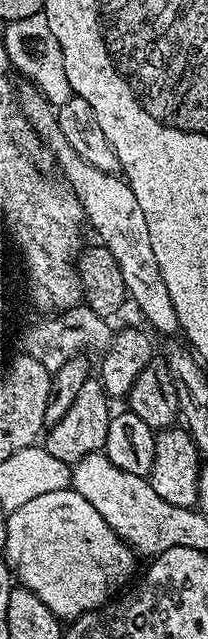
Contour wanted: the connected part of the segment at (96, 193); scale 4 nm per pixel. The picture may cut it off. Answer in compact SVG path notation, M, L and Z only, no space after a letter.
M23 83L17 89L19 109L25 119L31 124L32 134L40 142L51 148L57 164L63 168L62 180L70 185L77 199L83 204L83 214L86 222L99 232L98 240L117 259L117 267L121 267L121 277L125 279L127 296L137 308L143 312L143 317L151 321L155 329L163 333L180 332L177 311L173 311L173 299L169 299L169 290L165 287L165 279L161 279L161 267L157 267L157 258L153 255L153 243L149 239L149 226L145 224L145 214L137 204L137 195L133 195L130 185L122 176L97 171L97 167L85 163L69 142L59 126L59 114L47 102L45 95L37 86Z

